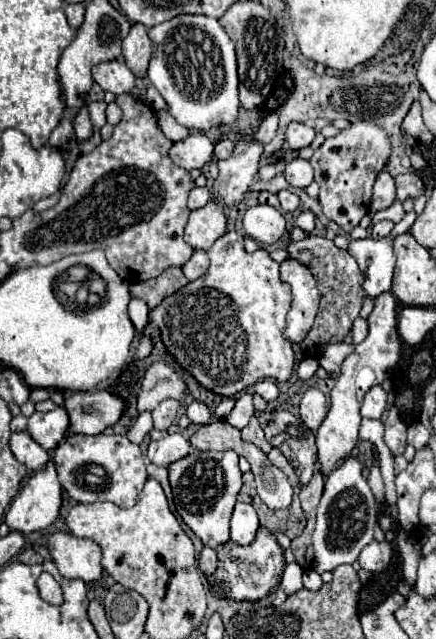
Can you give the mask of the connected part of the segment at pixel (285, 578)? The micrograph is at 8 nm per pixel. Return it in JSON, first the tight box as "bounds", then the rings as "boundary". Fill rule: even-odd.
{"bounds":[280,561,304,595],"boundary":[[[296,561],[286,565],[286,569],[282,573],[282,581],[280,581],[280,587],[286,591],[286,595],[292,595],[298,589],[302,589],[302,573],[304,573],[304,569]]]}

